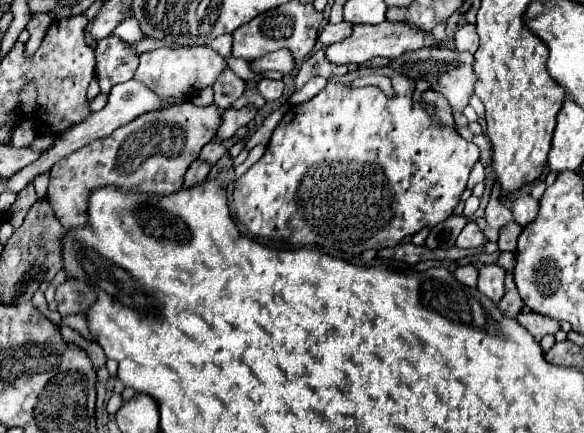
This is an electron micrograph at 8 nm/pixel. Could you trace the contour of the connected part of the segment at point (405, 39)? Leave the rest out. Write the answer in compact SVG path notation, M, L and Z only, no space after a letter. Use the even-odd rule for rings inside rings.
M384 21L380 25L354 25L352 35L332 43L326 47L326 59L334 65L362 65L374 57L388 57L388 59L396 59L400 57L404 51L412 51L412 49L420 49L420 47L430 47L432 45L432 37L428 33L420 33L416 29L412 29L406 23L392 23L392 21Z

